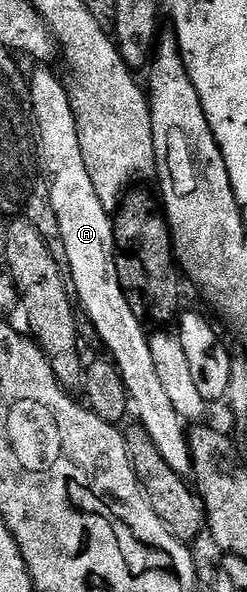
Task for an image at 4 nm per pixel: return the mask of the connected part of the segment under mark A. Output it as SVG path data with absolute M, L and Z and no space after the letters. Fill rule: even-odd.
M49 67L39 68L42 69L28 80L30 101L34 107L36 143L41 167L48 177L52 210L56 210L56 222L60 222L60 242L66 251L68 280L73 295L81 311L83 308L87 318L94 323L103 346L110 351L109 359L122 376L133 415L134 412L138 415L137 423L148 430L148 438L156 442L156 450L160 450L168 466L172 466L176 474L189 477L192 472L192 454L188 428L182 416L176 414L176 406L172 406L164 385L160 383L156 365L152 362L150 336L142 329L134 313L135 305L130 304L121 289L120 274L114 261L114 222L111 213L100 206L100 198L96 198L96 190L92 187L92 178L88 178L84 154L80 154L80 134L67 85L61 84L46 69Z

